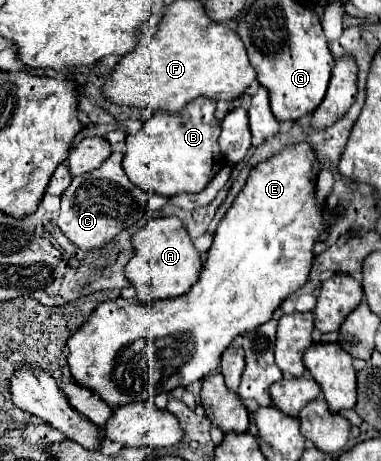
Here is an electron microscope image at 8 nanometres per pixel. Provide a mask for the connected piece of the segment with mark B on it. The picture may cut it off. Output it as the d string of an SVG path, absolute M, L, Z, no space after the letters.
M206 96L192 100L178 114L154 112L136 134L126 136L124 172L132 184L148 194L172 198L182 192L202 192L226 164L218 148L218 136L220 120L216 120L216 102Z

